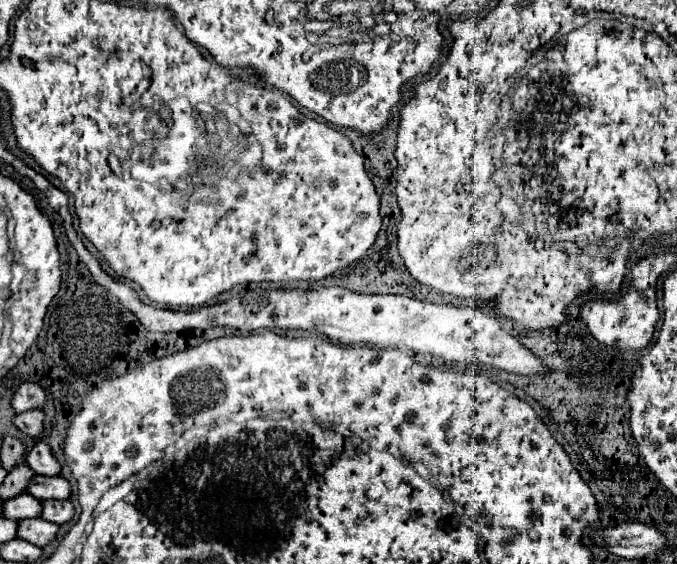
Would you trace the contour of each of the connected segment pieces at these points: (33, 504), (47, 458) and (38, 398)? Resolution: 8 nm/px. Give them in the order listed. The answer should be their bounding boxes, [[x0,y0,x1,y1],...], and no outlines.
[[2,494,40,520],[26,440,60,476],[12,382,46,412]]

